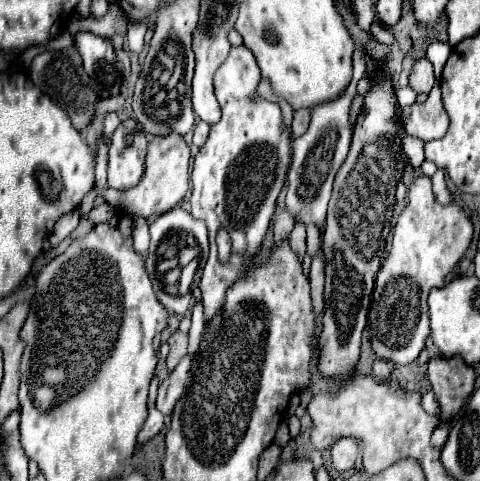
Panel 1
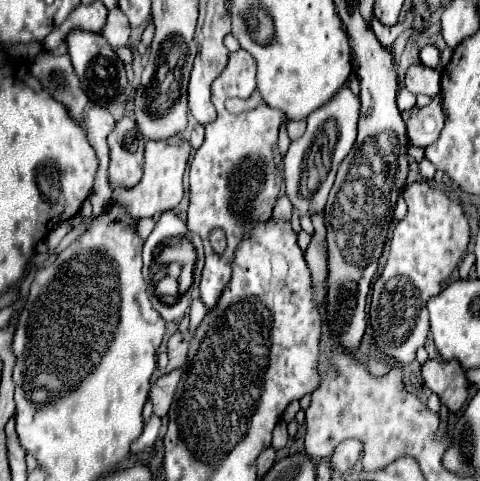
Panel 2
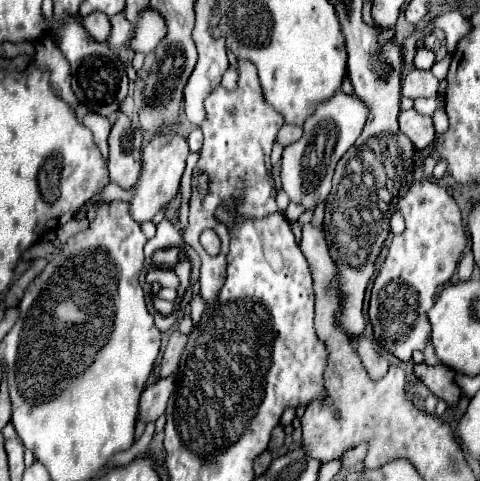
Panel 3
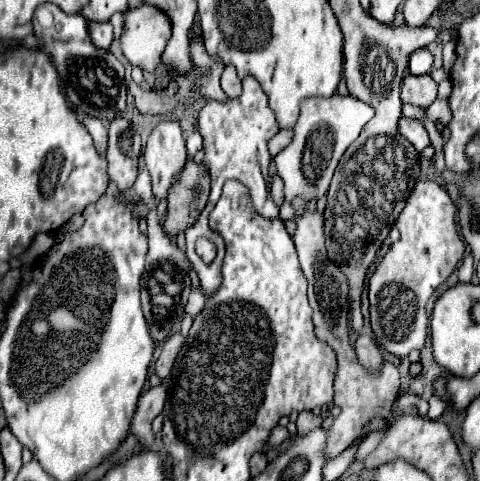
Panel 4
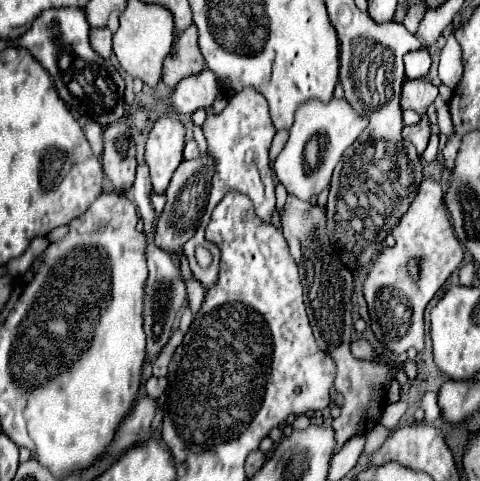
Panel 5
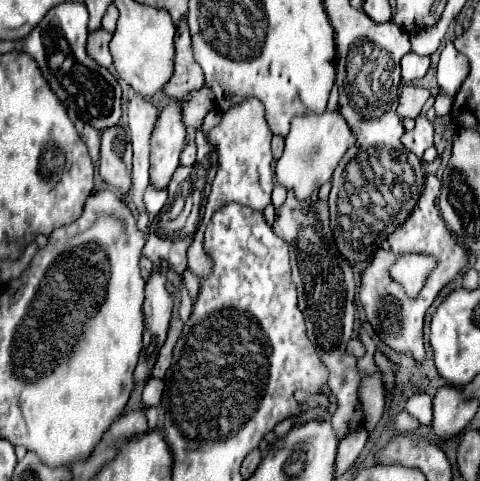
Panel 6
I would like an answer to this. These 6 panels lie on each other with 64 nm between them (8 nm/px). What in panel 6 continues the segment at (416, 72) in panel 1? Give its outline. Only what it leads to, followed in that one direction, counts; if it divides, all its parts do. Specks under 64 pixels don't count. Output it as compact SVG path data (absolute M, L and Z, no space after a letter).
M404 86L402 92L400 92L400 104L398 104L398 116L404 120L404 118L416 118L426 100L430 98L430 92L424 90L424 88L416 88L416 86Z

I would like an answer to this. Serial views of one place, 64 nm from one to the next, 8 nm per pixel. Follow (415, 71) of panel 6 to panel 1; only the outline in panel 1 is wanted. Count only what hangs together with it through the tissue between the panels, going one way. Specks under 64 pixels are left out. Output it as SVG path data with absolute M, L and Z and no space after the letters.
M432 42L426 50L426 58L434 64L434 74L440 78L442 76L442 68L450 56L452 48L448 44L442 44L442 42Z

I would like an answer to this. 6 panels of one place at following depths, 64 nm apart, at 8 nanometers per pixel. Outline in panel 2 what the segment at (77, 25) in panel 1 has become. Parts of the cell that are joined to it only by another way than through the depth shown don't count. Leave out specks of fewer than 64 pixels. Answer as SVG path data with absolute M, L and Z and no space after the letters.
M114 8L112 12L108 12L108 22L104 26L104 38L108 40L108 44L114 50L128 44L130 24L128 24L128 18L118 8Z

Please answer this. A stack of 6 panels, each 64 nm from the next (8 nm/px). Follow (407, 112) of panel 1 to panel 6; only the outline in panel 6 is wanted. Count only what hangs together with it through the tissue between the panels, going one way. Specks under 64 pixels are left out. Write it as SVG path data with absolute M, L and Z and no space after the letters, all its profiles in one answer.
M418 116L416 118L416 128L412 132L406 132L404 138L402 138L402 144L406 146L408 152L416 154L418 158L422 158L422 154L434 144L432 142L432 122L426 118L426 116Z

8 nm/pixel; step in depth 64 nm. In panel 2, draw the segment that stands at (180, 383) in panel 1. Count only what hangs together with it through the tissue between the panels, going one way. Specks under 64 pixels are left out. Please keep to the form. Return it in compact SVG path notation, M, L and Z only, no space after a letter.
M176 370L176 372L170 372L170 374L164 374L162 378L158 378L154 382L154 386L150 388L150 394L148 394L148 400L152 402L152 412L156 416L166 416L170 404L172 404L172 396L176 392L176 384L180 380L180 372L182 370Z

